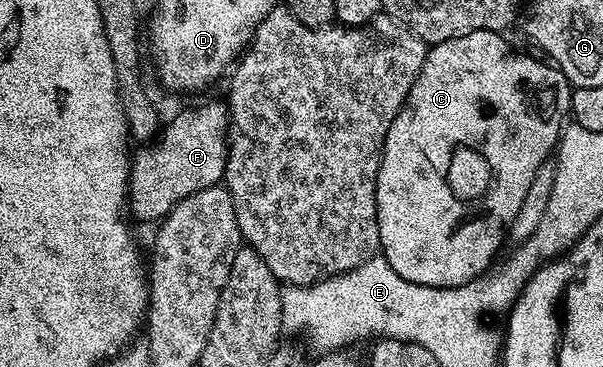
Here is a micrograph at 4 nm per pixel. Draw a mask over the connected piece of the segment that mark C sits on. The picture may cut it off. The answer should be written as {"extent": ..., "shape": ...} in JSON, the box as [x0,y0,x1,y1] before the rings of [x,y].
{"extent":[376,31,573,289],"shape":[[[470,31],[466,35],[458,35],[454,39],[446,39],[442,43],[431,46],[424,54],[424,62],[418,71],[418,75],[414,79],[414,83],[410,87],[408,98],[404,100],[404,106],[398,111],[394,123],[390,123],[390,131],[386,135],[384,154],[380,160],[380,170],[378,171],[378,179],[376,180],[376,214],[378,215],[378,231],[380,232],[380,253],[390,263],[390,267],[394,267],[394,271],[398,271],[398,275],[402,275],[402,279],[406,279],[410,283],[418,283],[426,287],[438,287],[439,289],[453,289],[459,285],[465,285],[471,281],[475,281],[478,277],[485,276],[485,274],[489,272],[490,266],[493,264],[491,261],[495,257],[496,252],[499,251],[500,244],[506,241],[506,234],[511,227],[511,221],[518,213],[518,209],[522,204],[522,199],[525,198],[526,191],[529,190],[530,183],[533,182],[534,175],[538,172],[538,167],[542,167],[544,161],[549,160],[550,154],[557,148],[558,138],[572,108],[573,86],[568,84],[566,75],[561,69],[557,69],[555,64],[549,63],[547,60],[544,60],[545,62],[539,61],[536,57],[527,57],[524,53],[515,53],[515,51],[503,41],[504,39],[505,38],[499,33],[491,33],[490,31]]]}

